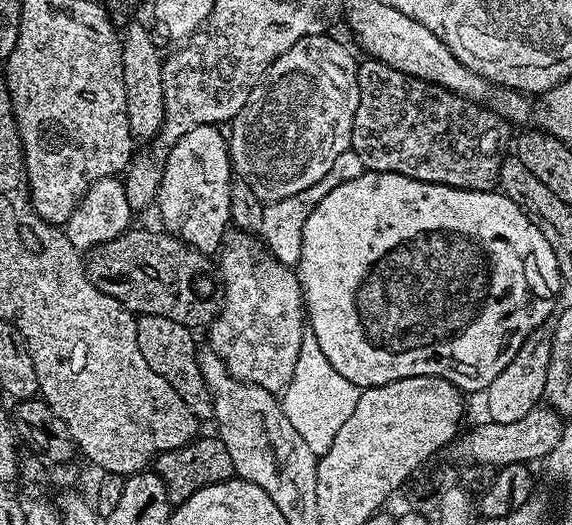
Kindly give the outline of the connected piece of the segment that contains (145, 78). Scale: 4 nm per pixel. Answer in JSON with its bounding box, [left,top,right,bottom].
[122,18,164,139]

